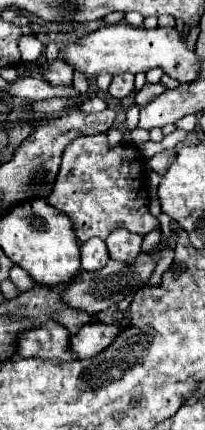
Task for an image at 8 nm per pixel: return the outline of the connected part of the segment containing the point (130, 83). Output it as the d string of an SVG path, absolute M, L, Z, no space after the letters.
M120 74L112 78L112 84L108 88L108 94L114 98L126 98L134 92L134 76L132 74Z

